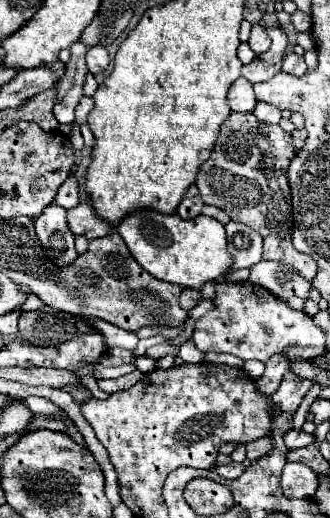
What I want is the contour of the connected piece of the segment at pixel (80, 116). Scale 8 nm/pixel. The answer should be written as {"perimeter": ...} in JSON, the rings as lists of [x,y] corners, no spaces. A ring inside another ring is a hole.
{"perimeter":[[[83,96],[81,102],[79,102],[77,108],[75,108],[75,122],[73,122],[73,124],[77,124],[77,126],[85,124],[85,122],[87,122],[87,114],[89,114],[91,108],[93,108],[93,98]]]}

